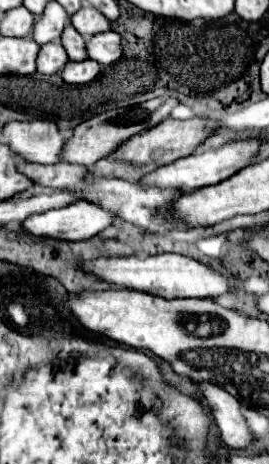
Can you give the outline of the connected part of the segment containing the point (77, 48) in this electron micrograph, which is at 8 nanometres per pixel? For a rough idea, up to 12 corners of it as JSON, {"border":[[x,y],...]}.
{"border":[[71,24],[61,40],[69,60],[87,60],[85,38]]}

